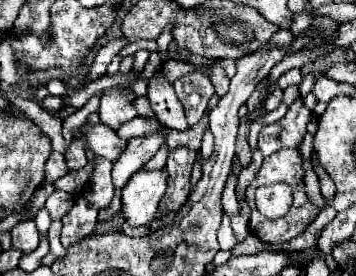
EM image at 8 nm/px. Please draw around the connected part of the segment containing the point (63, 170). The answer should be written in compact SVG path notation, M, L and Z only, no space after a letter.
M57 151L51 153L47 165L45 165L45 181L49 183L55 183L57 179L65 177L67 175L67 165L65 165L65 157Z

